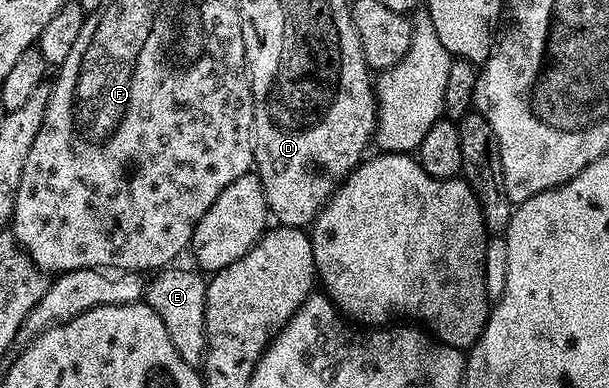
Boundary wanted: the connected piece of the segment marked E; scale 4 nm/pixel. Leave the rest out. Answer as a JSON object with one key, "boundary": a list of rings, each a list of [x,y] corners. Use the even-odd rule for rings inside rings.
{"boundary":[[[168,265],[152,274],[145,283],[145,302],[161,317],[173,341],[173,349],[190,367],[198,368],[207,353],[207,330],[205,329],[205,293],[207,279],[198,270],[186,271],[180,265]]]}

